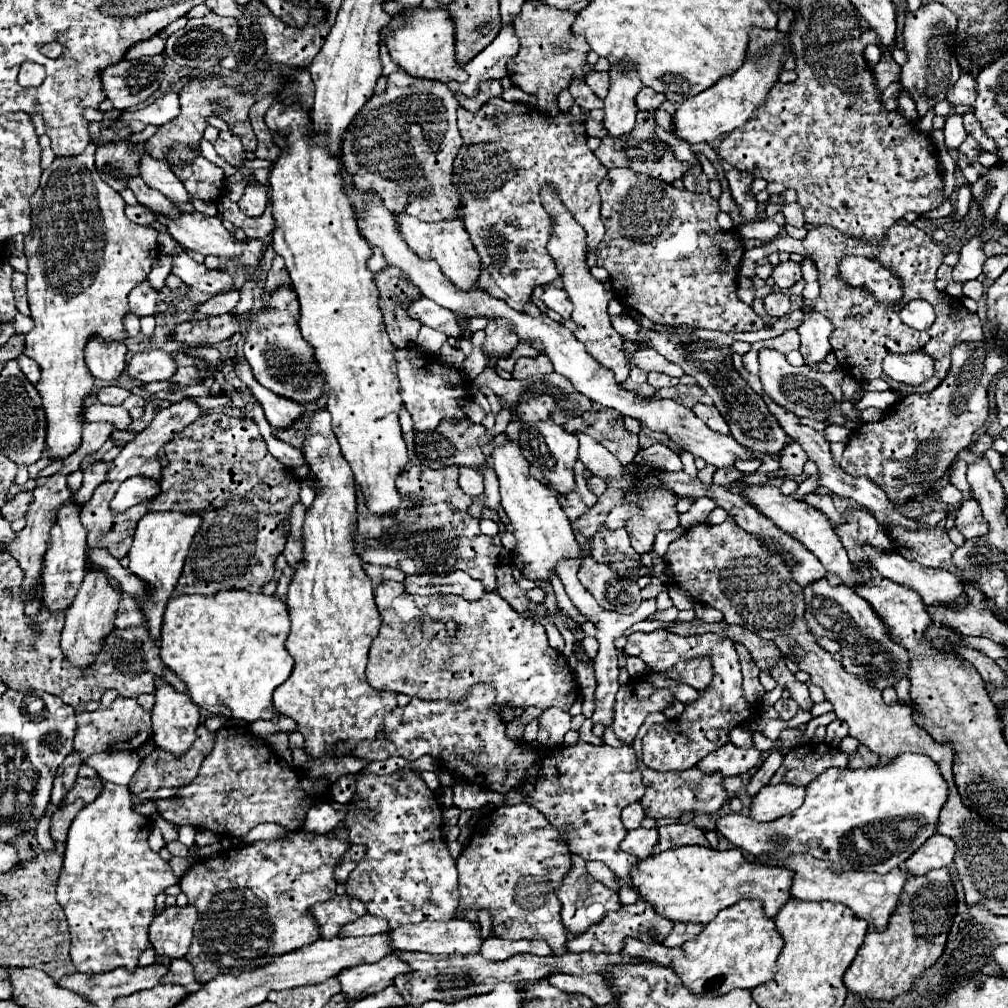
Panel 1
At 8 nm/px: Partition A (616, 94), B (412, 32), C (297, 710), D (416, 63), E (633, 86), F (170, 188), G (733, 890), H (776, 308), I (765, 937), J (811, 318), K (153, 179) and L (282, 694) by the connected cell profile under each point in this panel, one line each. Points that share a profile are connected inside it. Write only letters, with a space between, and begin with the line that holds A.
A E
B D
C L
F K
G
H
I
J

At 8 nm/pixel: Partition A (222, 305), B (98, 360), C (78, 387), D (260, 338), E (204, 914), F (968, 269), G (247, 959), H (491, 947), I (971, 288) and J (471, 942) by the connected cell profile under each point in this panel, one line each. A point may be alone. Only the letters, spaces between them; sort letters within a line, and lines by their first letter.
A
B
C
D
E G
F
H
I
J

